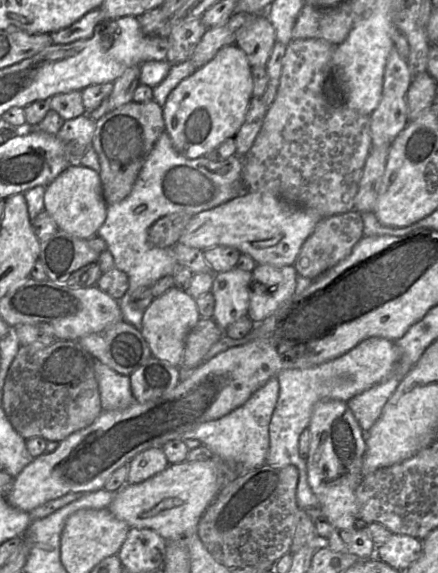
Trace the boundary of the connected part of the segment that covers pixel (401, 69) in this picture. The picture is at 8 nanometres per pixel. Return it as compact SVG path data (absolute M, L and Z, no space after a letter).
M394 46L388 55L383 80L382 98L378 107L370 115L372 147L383 143L393 143L398 134L409 122L407 92L412 81L407 60L403 59Z

